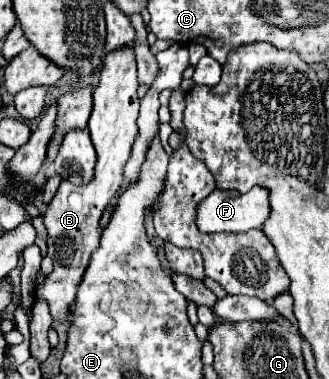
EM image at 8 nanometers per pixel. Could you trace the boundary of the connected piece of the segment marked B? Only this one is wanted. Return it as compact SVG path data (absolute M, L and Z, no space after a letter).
M122 48L122 52L106 54L102 72L100 72L100 82L94 88L94 110L88 120L92 144L98 154L94 176L88 184L78 188L70 184L68 180L62 180L42 216L46 232L48 232L48 240L46 240L48 258L54 262L54 270L44 278L42 284L34 288L34 298L48 302L50 314L56 322L72 322L72 304L76 300L78 284L82 282L90 256L98 248L98 242L100 242L100 230L98 230L100 216L124 182L124 176L122 176L124 164L130 158L130 150L138 134L136 90L138 90L138 80L136 80L134 50Z

